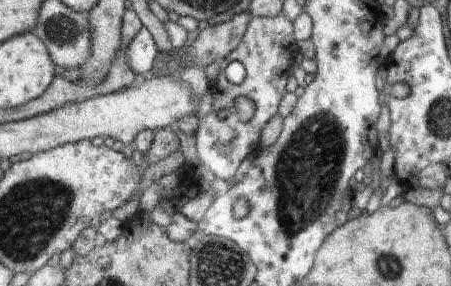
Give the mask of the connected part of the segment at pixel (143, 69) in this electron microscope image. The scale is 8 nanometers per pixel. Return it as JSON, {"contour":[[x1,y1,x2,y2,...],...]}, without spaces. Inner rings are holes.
{"contour":[[142,26,137,37,125,49,127,63,140,79,149,76,150,70,156,66,158,54,153,37,145,26]]}

